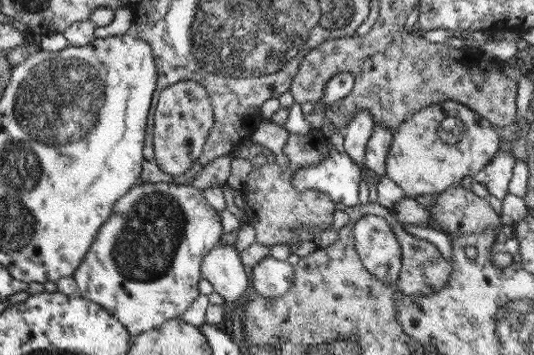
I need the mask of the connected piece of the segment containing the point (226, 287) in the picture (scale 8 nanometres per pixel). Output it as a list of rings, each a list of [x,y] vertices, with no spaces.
[[[221,239],[203,256],[201,276],[213,285],[213,292],[225,298],[225,302],[237,301],[247,289],[247,273],[240,252],[235,244],[225,244]]]

